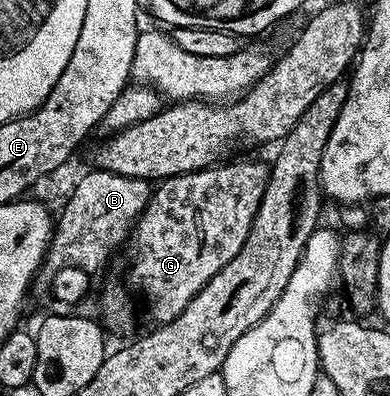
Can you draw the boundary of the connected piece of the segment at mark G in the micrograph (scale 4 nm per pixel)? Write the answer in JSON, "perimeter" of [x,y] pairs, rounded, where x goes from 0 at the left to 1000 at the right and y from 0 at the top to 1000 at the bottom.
{"perimeter":[[[605,404],[597,414],[564,409],[508,434],[464,444],[423,444],[387,477],[387,495],[359,538],[333,596],[338,611],[338,679],[328,687],[326,725],[341,740],[362,737],[379,765],[379,788],[403,821],[433,818],[513,735],[567,687],[621,631],[631,591],[662,540],[672,490],[682,490],[690,417],[656,404]]]}

